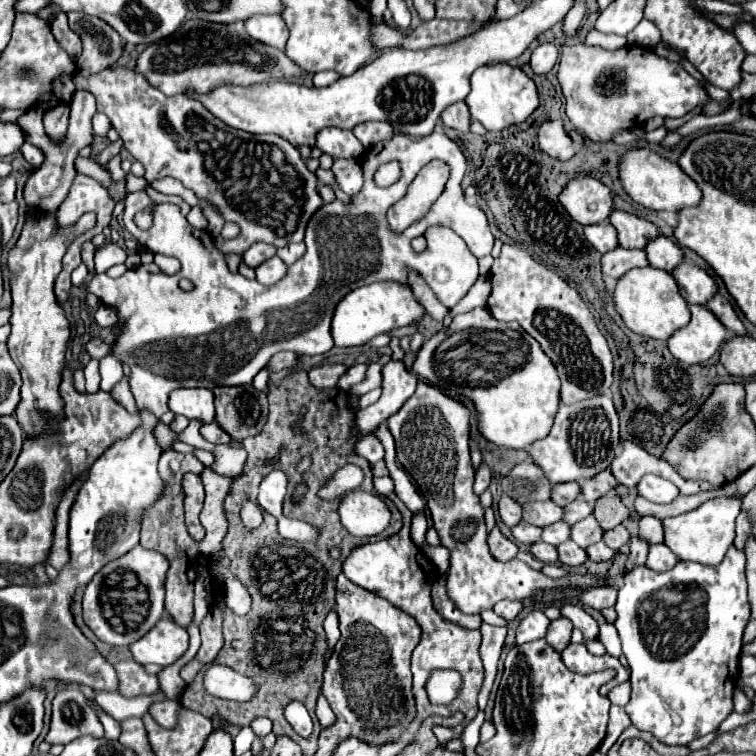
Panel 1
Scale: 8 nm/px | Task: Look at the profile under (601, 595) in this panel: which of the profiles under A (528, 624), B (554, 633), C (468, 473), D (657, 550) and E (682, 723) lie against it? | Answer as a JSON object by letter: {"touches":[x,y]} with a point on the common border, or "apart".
{"A":"apart","B":"apart","C":{"touches":[593,587]},"D":"apart","E":{"touches":[617,596]}}

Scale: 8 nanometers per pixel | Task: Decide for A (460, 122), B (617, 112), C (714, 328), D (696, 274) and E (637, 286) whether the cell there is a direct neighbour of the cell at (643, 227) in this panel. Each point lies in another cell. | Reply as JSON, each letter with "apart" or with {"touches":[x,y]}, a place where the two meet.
{"A":"apart","B":"apart","C":"apart","D":"apart","E":"apart"}

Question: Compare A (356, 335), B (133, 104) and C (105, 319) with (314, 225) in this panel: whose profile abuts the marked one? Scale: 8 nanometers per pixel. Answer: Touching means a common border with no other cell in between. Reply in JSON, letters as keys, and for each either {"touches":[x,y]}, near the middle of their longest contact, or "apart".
{"A":{"touches":[351,291]},"B":{"touches":[308,221]},"C":{"touches":[114,307]}}

